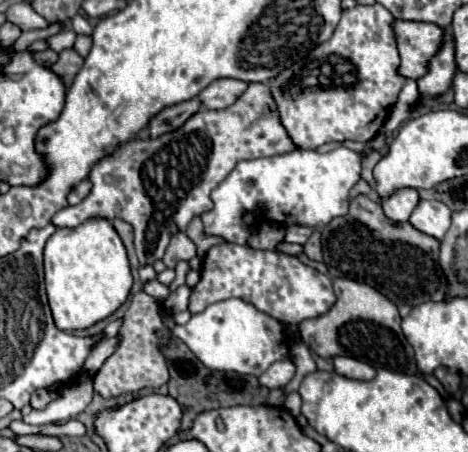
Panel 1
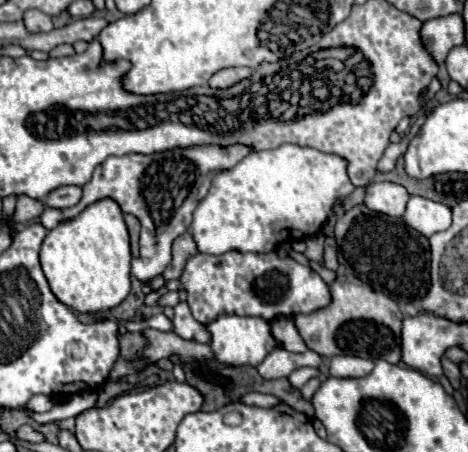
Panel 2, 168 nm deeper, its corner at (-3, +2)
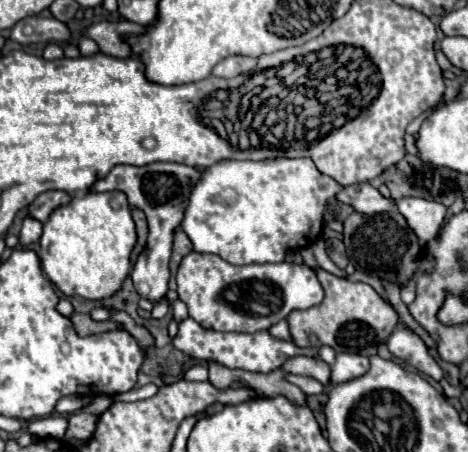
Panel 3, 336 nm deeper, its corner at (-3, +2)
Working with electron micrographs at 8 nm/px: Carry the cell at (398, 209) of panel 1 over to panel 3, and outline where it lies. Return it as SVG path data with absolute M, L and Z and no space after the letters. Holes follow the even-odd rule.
M352 184L352 186L344 186L336 198L348 206L352 206L356 212L362 214L382 214L382 212L390 212L396 210L396 202L384 198L376 188L372 188L370 184Z

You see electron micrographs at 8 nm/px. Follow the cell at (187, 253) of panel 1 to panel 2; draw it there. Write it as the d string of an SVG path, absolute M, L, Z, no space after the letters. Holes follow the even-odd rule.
M184 232L182 236L178 236L172 244L172 262L170 266L164 270L164 278L166 280L176 280L180 278L184 264L188 262L188 258L192 258L196 254L196 242L192 240L190 232Z

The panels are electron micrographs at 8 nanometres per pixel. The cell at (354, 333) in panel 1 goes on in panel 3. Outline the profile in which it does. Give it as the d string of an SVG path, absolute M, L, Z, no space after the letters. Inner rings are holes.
M318 268L318 280L326 292L324 300L318 306L308 310L294 310L288 316L288 326L292 334L292 342L298 348L316 348L316 346L332 346L336 352L354 352L362 356L374 356L378 344L386 342L392 330L398 324L396 310L384 302L372 286L364 282L340 280L338 276Z

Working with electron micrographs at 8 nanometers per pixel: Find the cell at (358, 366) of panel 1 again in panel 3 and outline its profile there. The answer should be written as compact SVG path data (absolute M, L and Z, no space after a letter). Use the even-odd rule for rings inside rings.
M342 352L336 356L336 364L332 366L332 384L342 384L348 380L354 380L358 376L364 376L364 372L368 372L368 358L360 356L360 354L348 354Z

